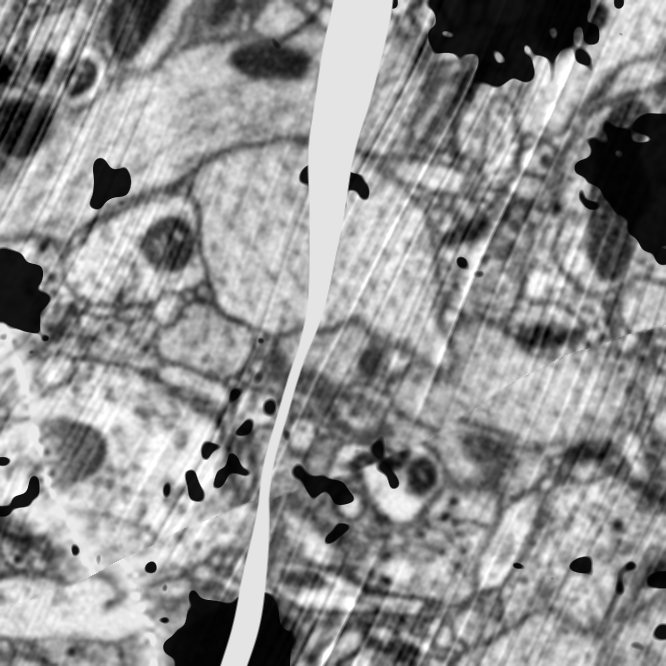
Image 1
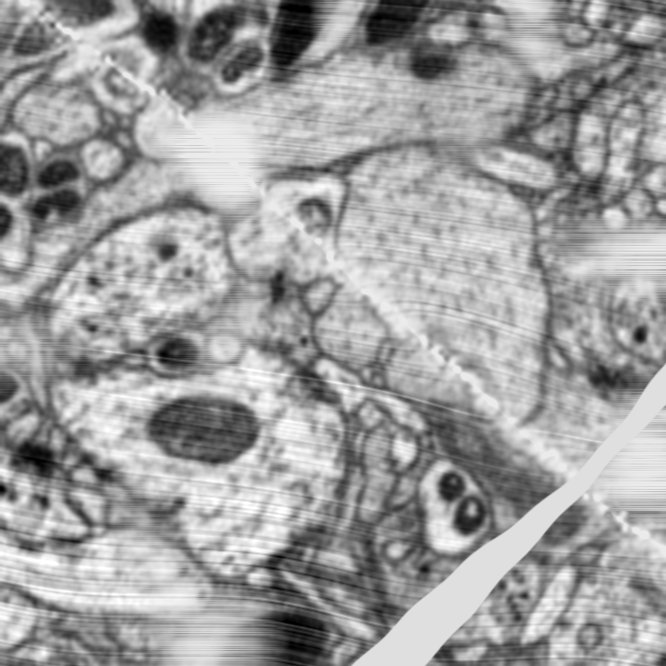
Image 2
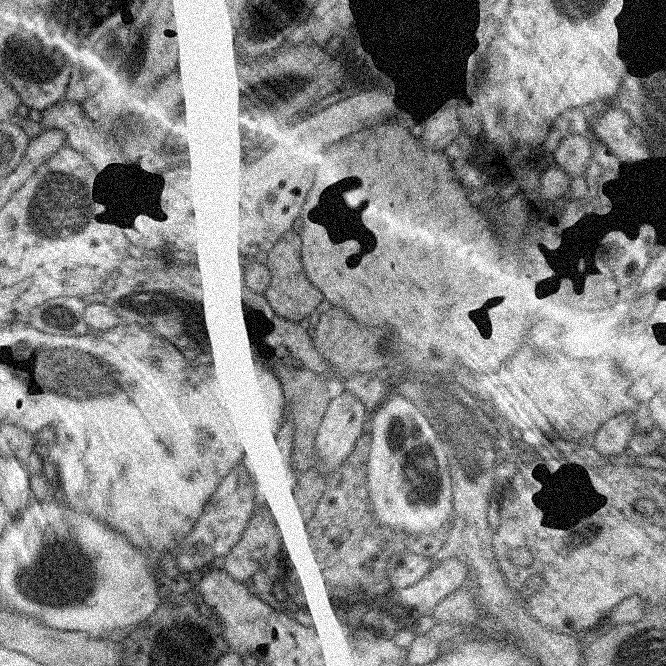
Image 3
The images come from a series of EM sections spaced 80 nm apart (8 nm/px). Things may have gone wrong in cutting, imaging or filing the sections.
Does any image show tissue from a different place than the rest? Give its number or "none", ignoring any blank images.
none

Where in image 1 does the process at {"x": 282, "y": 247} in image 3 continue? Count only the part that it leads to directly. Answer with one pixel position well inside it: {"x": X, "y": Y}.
{"x": 207, "y": 342}

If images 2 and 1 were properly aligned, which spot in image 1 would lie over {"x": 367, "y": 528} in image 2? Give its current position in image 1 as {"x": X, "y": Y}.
{"x": 301, "y": 517}

